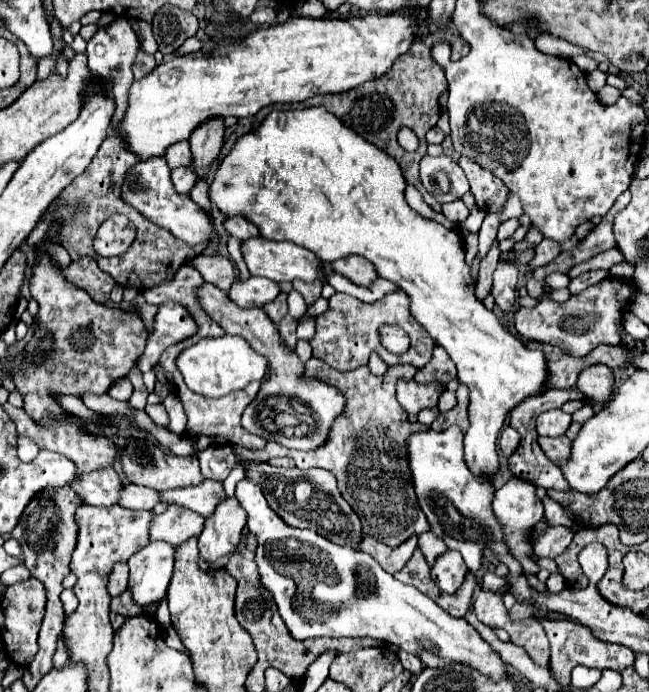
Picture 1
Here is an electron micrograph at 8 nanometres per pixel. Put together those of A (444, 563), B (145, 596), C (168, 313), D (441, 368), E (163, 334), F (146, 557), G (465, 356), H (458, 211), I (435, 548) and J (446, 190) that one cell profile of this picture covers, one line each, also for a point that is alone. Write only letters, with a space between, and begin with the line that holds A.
A
B F
C E
D
G
H
I
J

